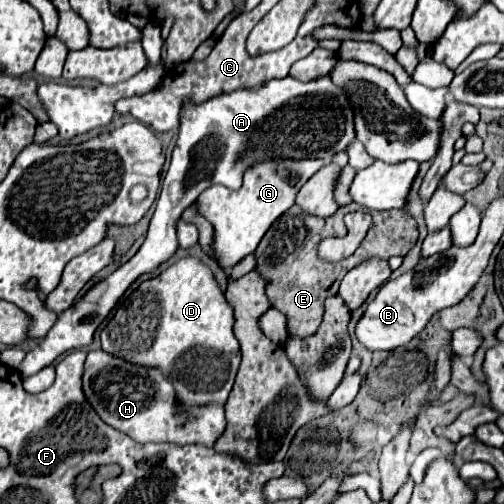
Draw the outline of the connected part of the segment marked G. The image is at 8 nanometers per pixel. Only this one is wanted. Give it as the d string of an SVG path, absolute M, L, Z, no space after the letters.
M266 160L250 166L244 172L244 182L240 190L230 190L224 186L210 186L196 198L196 212L214 224L214 254L222 268L232 268L246 254L254 252L260 238L272 226L272 222L282 216L296 200L296 192L316 174L324 162L320 160Z

